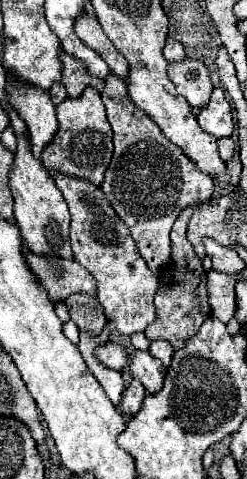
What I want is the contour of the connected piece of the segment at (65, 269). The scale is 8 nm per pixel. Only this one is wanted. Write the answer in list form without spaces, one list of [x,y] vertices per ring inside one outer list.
[[[26,251],[26,257],[34,275],[40,279],[42,287],[48,291],[54,303],[64,301],[72,293],[86,293],[96,297],[96,281],[82,265],[78,265],[78,261],[38,257],[30,251]]]

